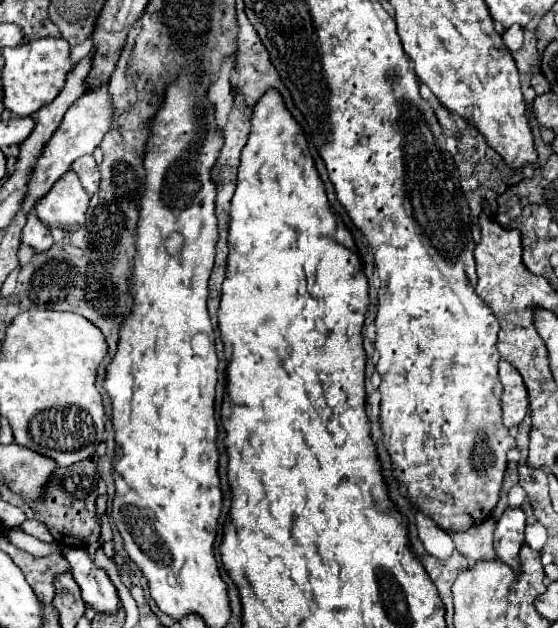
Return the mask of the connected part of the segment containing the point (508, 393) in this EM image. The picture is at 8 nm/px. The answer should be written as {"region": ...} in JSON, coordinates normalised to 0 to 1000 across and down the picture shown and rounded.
{"region":[[[901,572],[894,575],[894,600],[901,610],[901,629],[898,629],[901,677],[912,683],[937,670],[948,648],[948,635],[930,591]]]}

